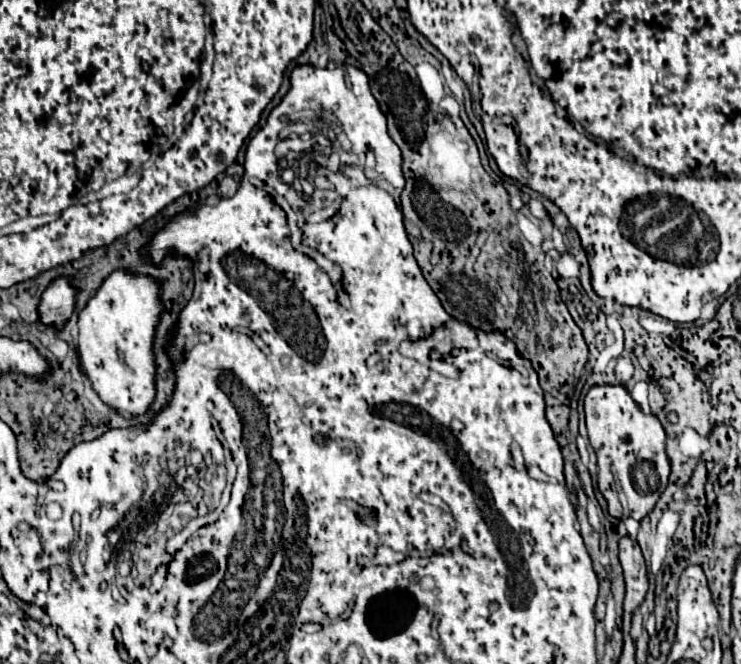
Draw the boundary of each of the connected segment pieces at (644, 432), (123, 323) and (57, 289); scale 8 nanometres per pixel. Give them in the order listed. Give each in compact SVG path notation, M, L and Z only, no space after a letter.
M592 386L584 398L586 428L598 458L598 476L612 472L626 494L634 520L642 520L664 492L670 476L670 462L664 450L666 432L656 416L646 416L624 386Z
M114 270L92 294L78 314L78 354L82 370L98 394L112 410L132 416L146 414L156 398L156 362L152 342L160 322L162 288L152 276Z
M58 278L54 280L42 294L42 302L40 302L40 320L48 326L62 326L72 310L74 310L74 302L76 302L76 288L70 286L68 278Z

